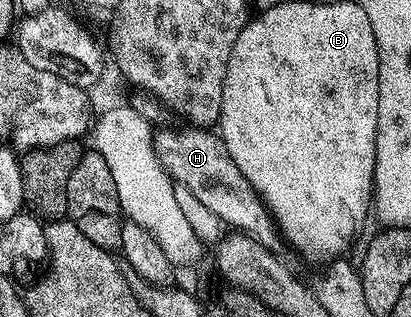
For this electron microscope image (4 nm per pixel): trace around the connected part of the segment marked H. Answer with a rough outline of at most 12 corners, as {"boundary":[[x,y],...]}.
{"boundary":[[153,133],[156,158],[223,225],[265,248],[273,217],[221,135]]}

